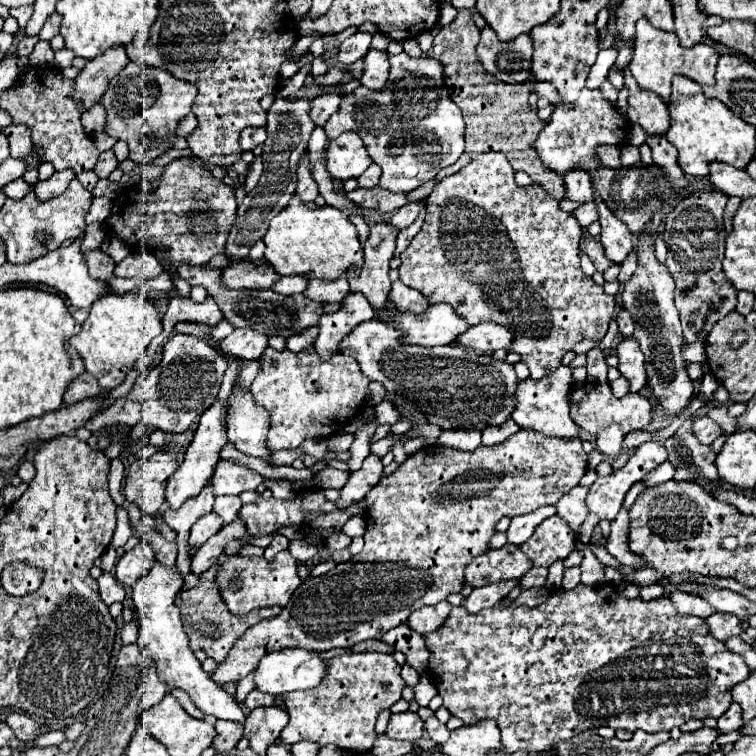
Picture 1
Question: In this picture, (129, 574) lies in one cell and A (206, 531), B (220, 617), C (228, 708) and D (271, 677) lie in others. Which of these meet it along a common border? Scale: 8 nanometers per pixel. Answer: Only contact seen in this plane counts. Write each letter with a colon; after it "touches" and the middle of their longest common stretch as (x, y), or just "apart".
A: apart
B: apart
C: touches (144, 575)
D: apart

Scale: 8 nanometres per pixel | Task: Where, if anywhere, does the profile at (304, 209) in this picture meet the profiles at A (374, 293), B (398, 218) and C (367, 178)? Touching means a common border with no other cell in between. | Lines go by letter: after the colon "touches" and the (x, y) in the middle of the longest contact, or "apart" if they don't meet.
A: touches (362, 260)
B: apart
C: apart

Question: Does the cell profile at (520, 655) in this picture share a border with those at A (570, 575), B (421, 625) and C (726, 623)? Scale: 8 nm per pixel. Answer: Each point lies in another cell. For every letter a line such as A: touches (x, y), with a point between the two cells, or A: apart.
A: touches (571, 589)
B: touches (441, 624)
C: touches (711, 634)

